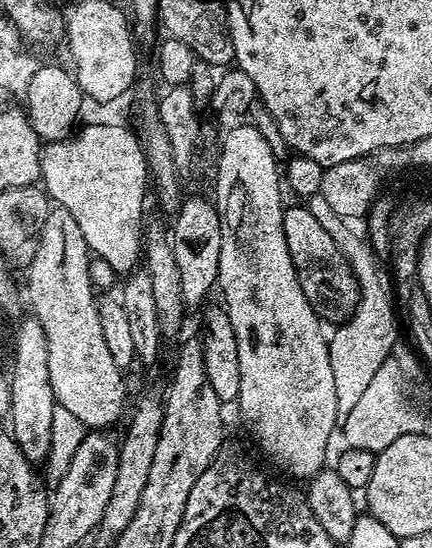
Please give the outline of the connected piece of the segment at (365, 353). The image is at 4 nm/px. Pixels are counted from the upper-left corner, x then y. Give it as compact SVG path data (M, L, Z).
M319 195L309 198L308 208L312 215L332 235L336 247L346 256L358 285L358 305L350 319L341 322L329 336L329 362L332 365L332 375L335 376L336 390L336 421L337 426L346 423L346 418L353 410L369 382L378 371L380 365L393 354L393 347L398 337L398 323L396 321L396 293L394 297L394 280L389 268L382 267L378 262L379 254L365 236L354 233L355 227L349 220L336 215L327 200Z

